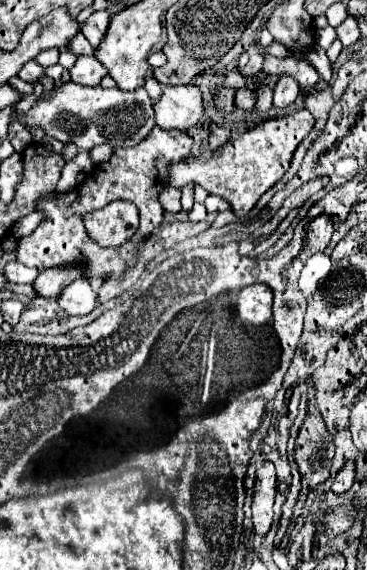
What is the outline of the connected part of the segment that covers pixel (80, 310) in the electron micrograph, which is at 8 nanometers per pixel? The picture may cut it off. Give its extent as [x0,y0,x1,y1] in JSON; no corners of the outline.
[58,280,98,316]

